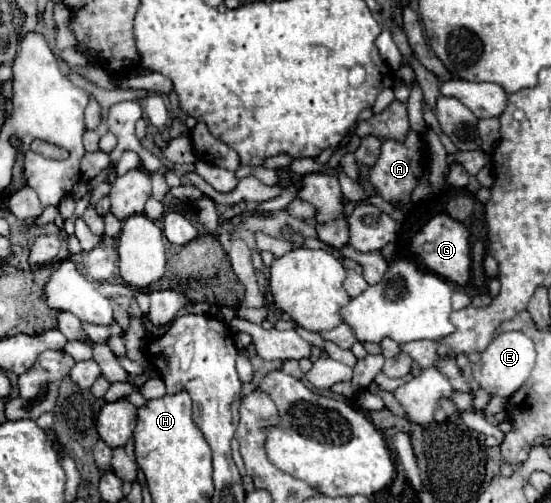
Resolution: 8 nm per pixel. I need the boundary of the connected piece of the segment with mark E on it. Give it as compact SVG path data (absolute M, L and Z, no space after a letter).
M501 332L489 344L489 348L481 354L481 360L477 364L473 364L473 378L489 394L509 398L529 378L529 374L533 370L533 364L535 364L535 344L533 344L533 340L523 332Z

